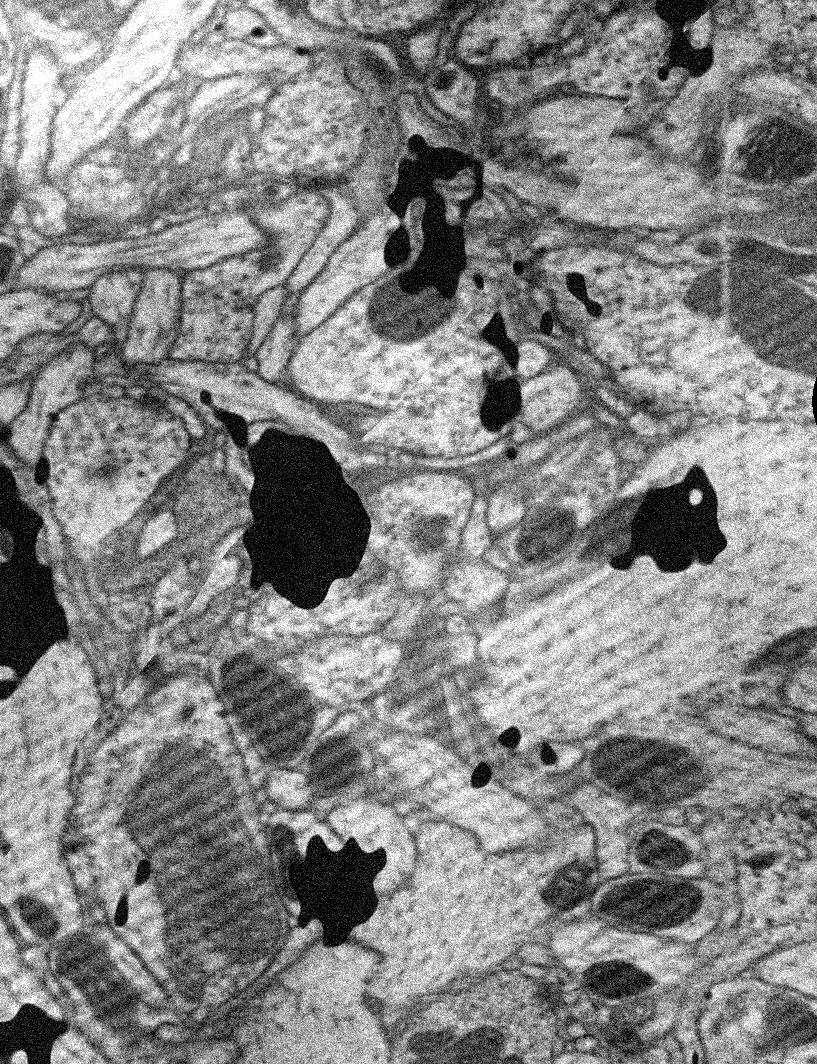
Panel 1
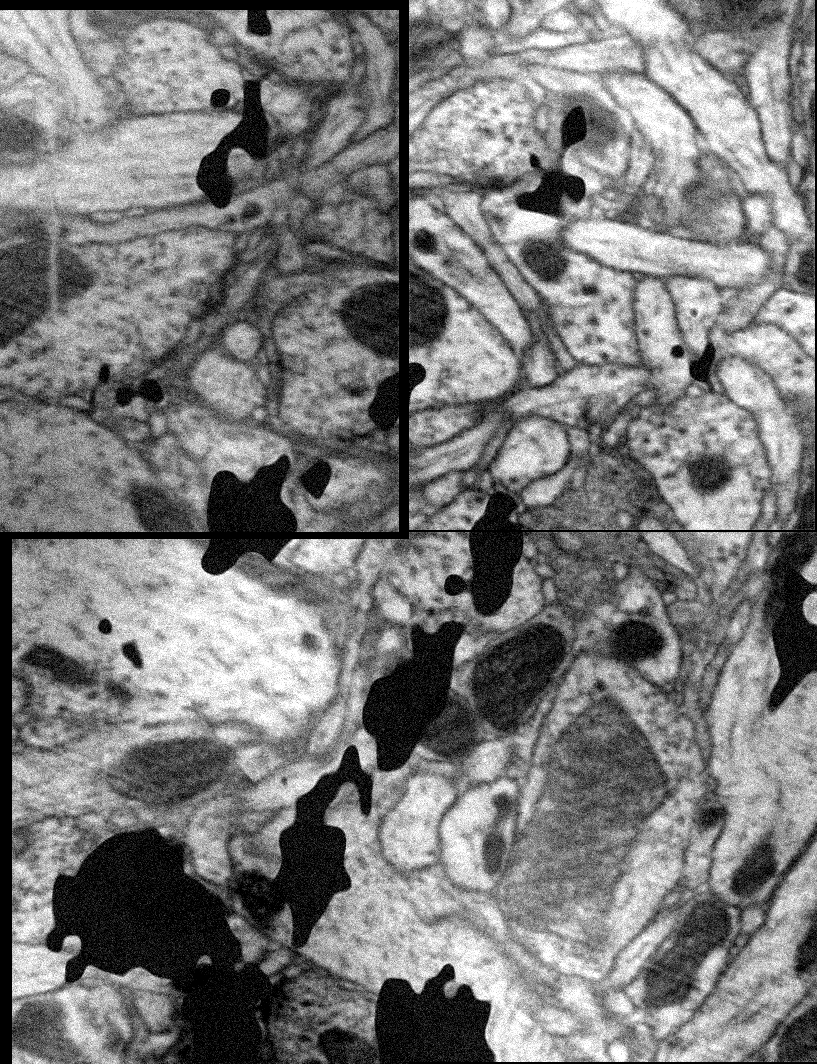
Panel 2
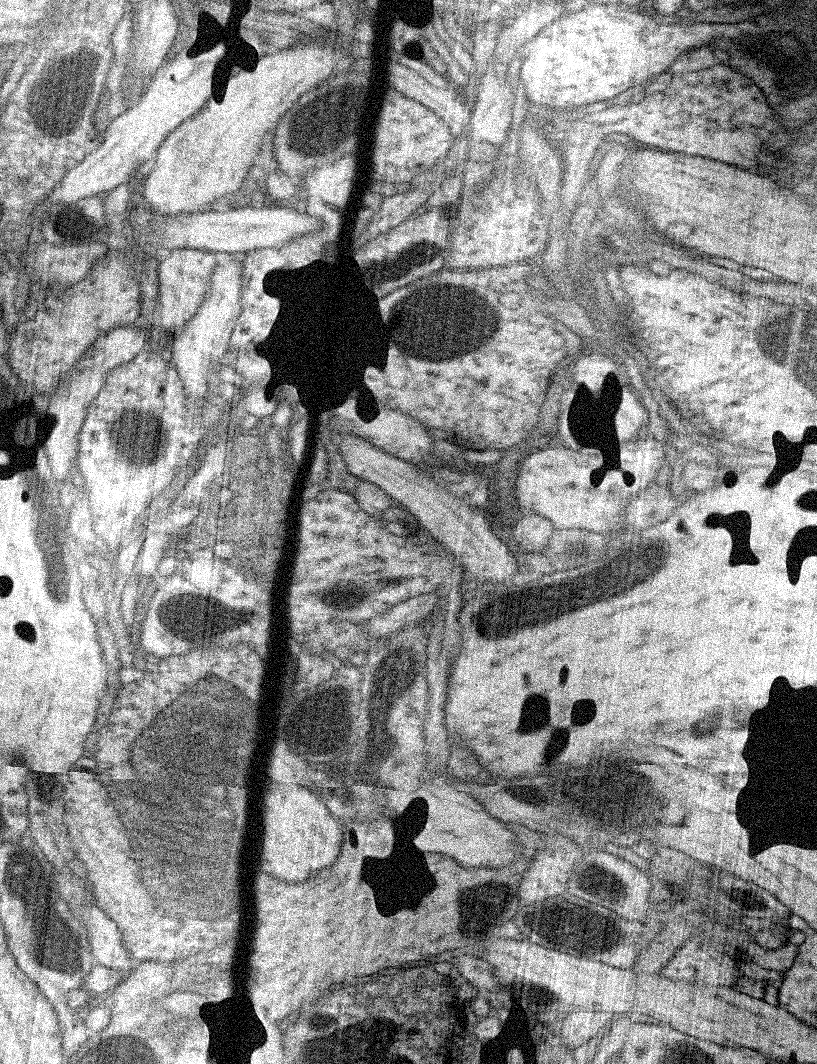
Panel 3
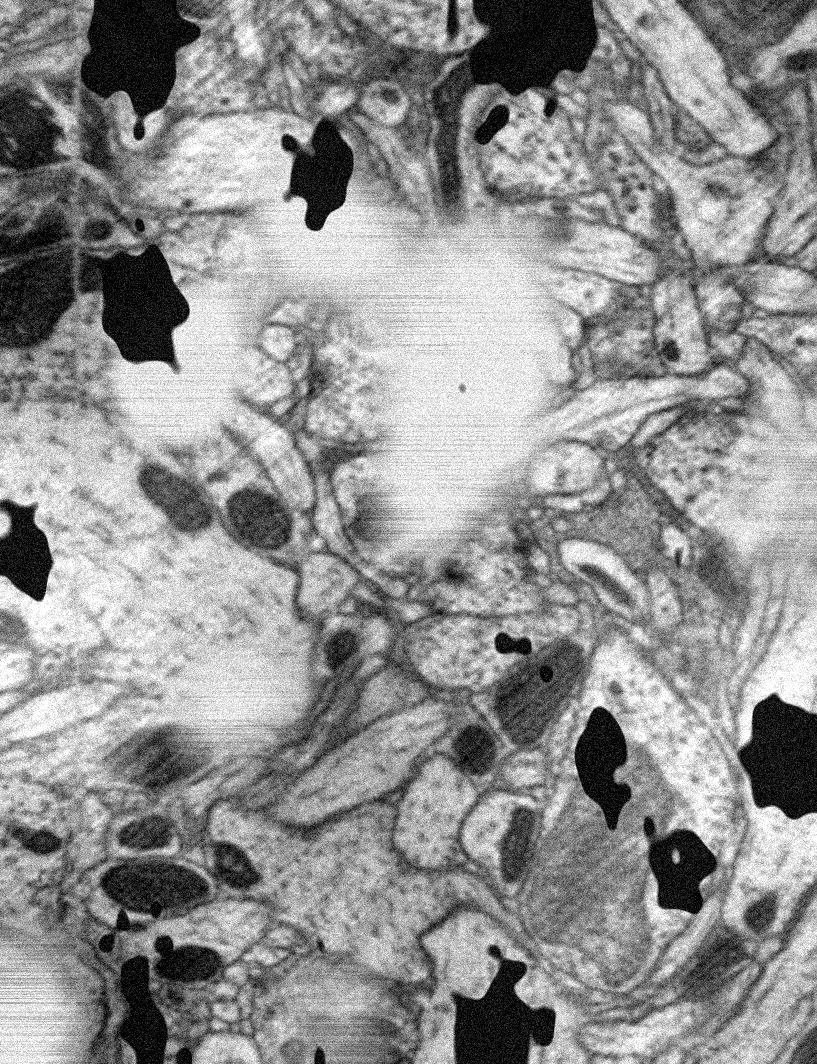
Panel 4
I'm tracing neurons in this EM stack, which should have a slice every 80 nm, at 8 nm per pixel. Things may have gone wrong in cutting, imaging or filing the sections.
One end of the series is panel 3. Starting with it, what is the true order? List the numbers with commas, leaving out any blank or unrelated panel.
3, 2, 1, 4

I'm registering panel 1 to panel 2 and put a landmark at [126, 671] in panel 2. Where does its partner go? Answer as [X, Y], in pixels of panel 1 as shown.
[701, 668]

